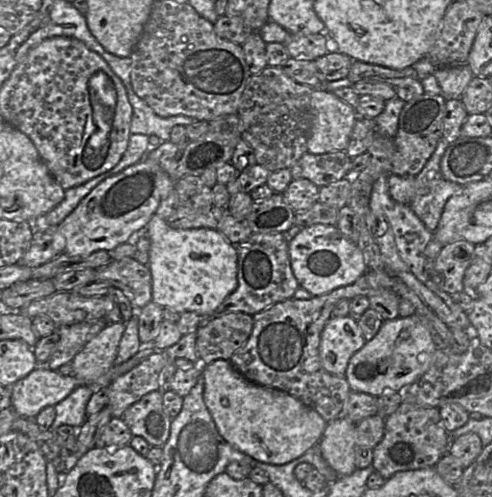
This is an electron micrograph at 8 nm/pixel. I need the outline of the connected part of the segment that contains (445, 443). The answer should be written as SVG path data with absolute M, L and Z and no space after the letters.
M401 403L397 410L385 418L382 440L373 448L373 467L385 479L395 473L434 467L439 459L449 453L451 433L443 426L439 408Z

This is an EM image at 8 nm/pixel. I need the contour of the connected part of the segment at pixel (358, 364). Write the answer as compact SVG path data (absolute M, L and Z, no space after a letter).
M415 313L409 317L397 317L385 320L373 339L357 351L350 359L345 373L350 390L380 396L388 391L402 393L408 386L416 382L429 369L436 345L421 318Z

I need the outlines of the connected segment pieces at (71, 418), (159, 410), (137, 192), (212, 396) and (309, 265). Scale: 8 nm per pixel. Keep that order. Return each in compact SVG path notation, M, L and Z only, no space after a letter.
M87 385L75 388L64 400L54 406L56 417L50 427L50 431L56 430L62 425L80 428L85 422L86 406L94 391Z
M152 391L128 407L123 416L133 436L144 438L151 447L163 447L170 435L172 419L163 407L163 392Z
M144 158L118 174L105 179L88 194L81 203L62 221L53 228L58 230L66 240L63 253L69 256L88 256L99 250L112 250L124 243L133 243L156 214L160 202L175 189L175 181L164 172L155 162Z
M230 360L211 362L204 368L203 376L204 401L220 434L243 453L260 462L282 465L318 444L327 422L296 397L250 382Z
M315 224L304 227L288 244L291 268L300 287L313 296L354 283L368 266L357 244L348 240L335 225Z

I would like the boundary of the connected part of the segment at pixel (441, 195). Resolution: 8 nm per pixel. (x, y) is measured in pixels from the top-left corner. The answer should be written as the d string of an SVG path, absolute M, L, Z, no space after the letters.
M441 137L425 166L415 176L416 194L409 206L431 232L437 228L448 199L463 188L461 184L446 180L440 170L442 157L449 145Z

